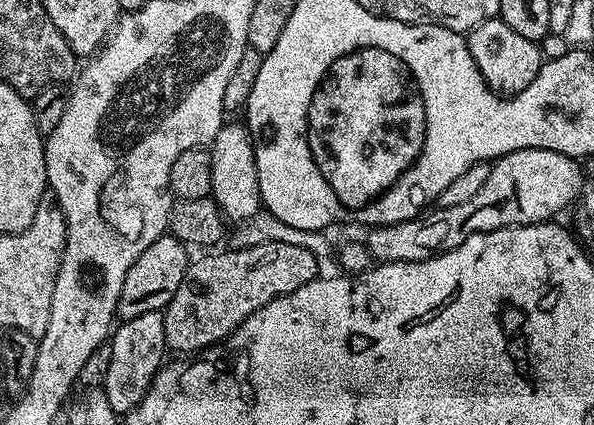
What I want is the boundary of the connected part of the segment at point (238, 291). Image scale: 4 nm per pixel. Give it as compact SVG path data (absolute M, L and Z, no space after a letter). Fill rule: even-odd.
M264 241L262 244L251 243L249 247L234 248L231 252L222 252L218 257L202 256L198 261L187 263L186 273L180 282L180 290L172 302L162 312L164 338L167 349L174 352L198 352L201 348L210 348L222 339L233 337L238 327L256 310L278 296L287 296L309 280L319 275L318 260L306 244L292 245L290 242Z

